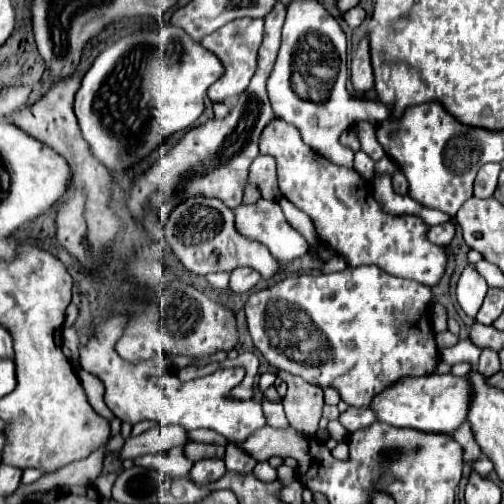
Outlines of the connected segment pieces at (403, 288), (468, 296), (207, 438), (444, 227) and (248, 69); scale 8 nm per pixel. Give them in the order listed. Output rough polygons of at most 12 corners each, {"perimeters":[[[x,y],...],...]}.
{"perimeters":[[[379,266],[251,292],[255,348],[351,406],[439,362]],[[469,264],[457,282],[457,302],[477,316],[489,288]],[[193,430],[189,440],[195,442],[229,442],[225,436],[219,436],[213,430]],[[453,222],[431,226],[427,240],[447,246],[455,234]],[[237,18],[201,40],[225,74],[211,102],[235,98],[257,68],[261,18]]]}

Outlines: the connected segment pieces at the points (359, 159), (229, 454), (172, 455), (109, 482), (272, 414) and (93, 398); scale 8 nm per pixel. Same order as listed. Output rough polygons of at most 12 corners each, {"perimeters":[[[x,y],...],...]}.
{"perimeters":[[[355,152],[355,170],[371,180],[375,162],[365,152]],[[229,442],[225,452],[227,470],[251,472],[255,458]],[[183,448],[147,454],[133,460],[167,476],[189,476],[193,462]],[[103,474],[93,482],[101,498],[111,498],[117,474]],[[265,400],[263,412],[269,426],[289,426],[281,404]],[[79,368],[89,404],[99,416],[111,420],[103,394],[105,386],[97,376]]]}

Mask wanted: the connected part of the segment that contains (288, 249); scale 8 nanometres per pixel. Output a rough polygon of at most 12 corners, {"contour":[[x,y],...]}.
{"contour":[[275,200],[235,210],[237,230],[281,264],[309,252]]}

